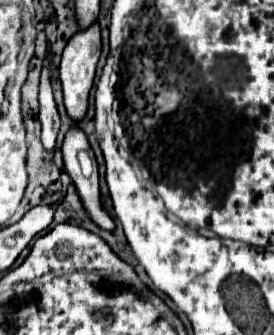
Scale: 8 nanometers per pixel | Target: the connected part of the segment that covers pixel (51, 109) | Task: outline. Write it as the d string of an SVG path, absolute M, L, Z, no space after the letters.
M46 58L44 66L42 66L38 102L40 102L40 114L38 114L38 118L42 122L42 144L44 144L44 148L48 152L52 152L54 150L54 142L56 142L56 134L58 134L58 128L60 128L60 116L58 116L54 94L52 94L50 58Z

